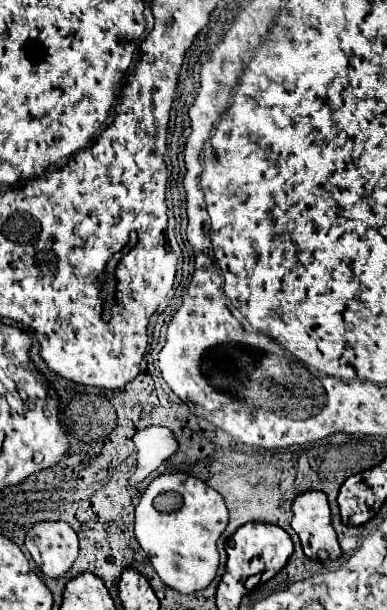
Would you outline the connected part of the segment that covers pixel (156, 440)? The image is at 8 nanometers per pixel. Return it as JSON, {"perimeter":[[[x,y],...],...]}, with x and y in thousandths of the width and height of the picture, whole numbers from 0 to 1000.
{"perimeter":[[[432,700],[364,703],[344,716],[344,726],[354,733],[354,775],[344,779],[339,795],[359,792],[375,779],[401,772],[401,766],[411,766],[411,759],[442,749],[457,736],[457,723]]]}

